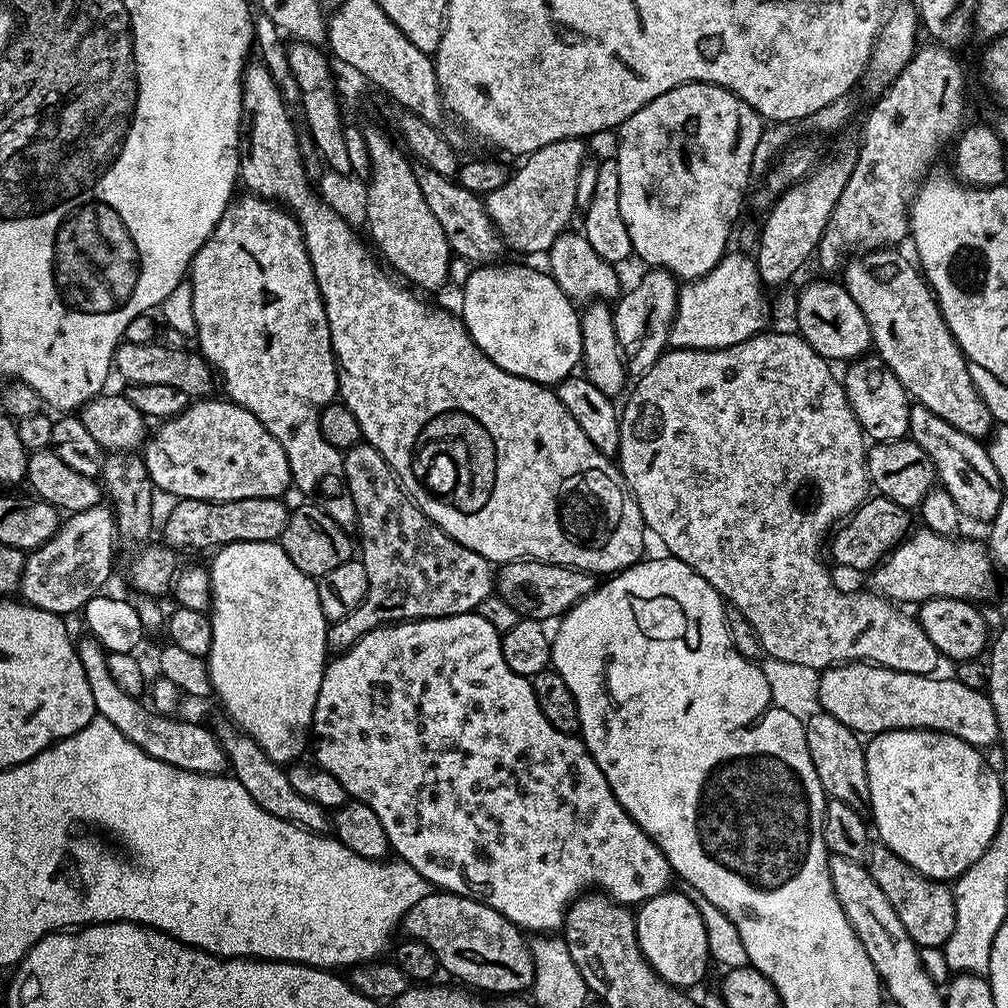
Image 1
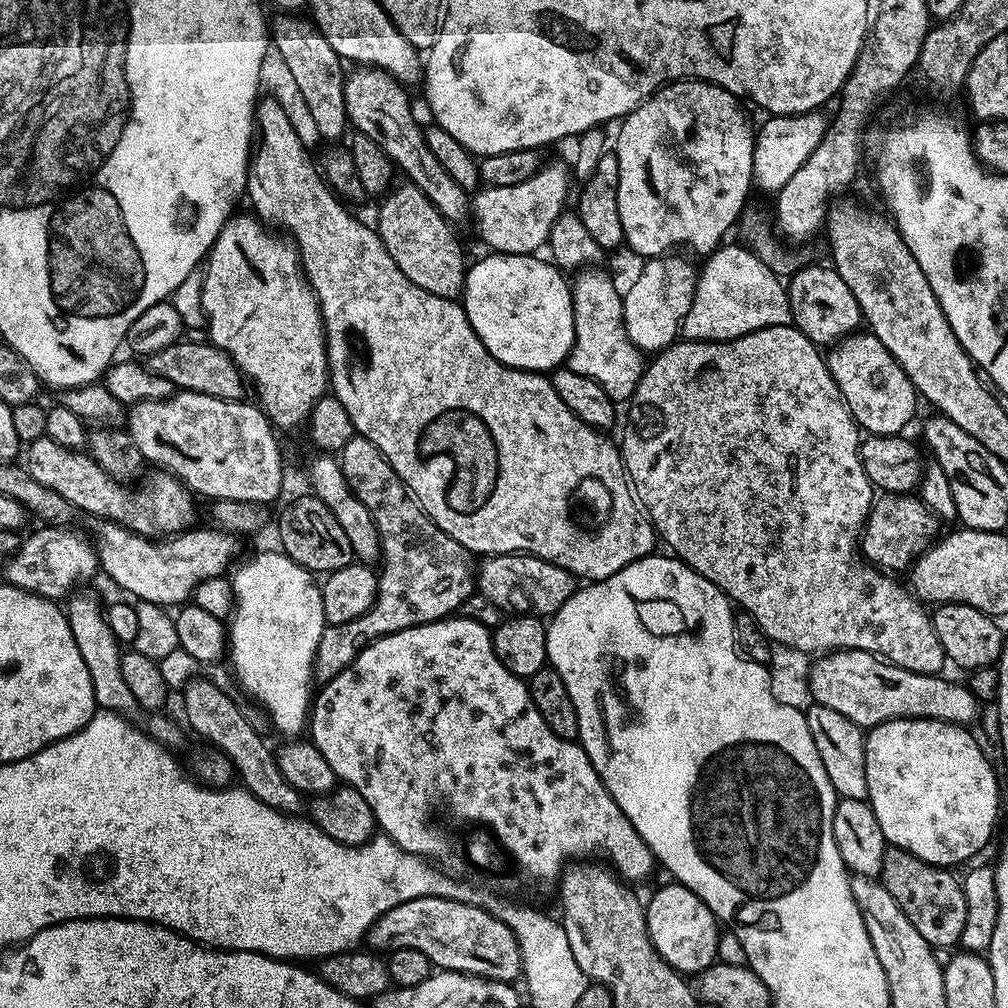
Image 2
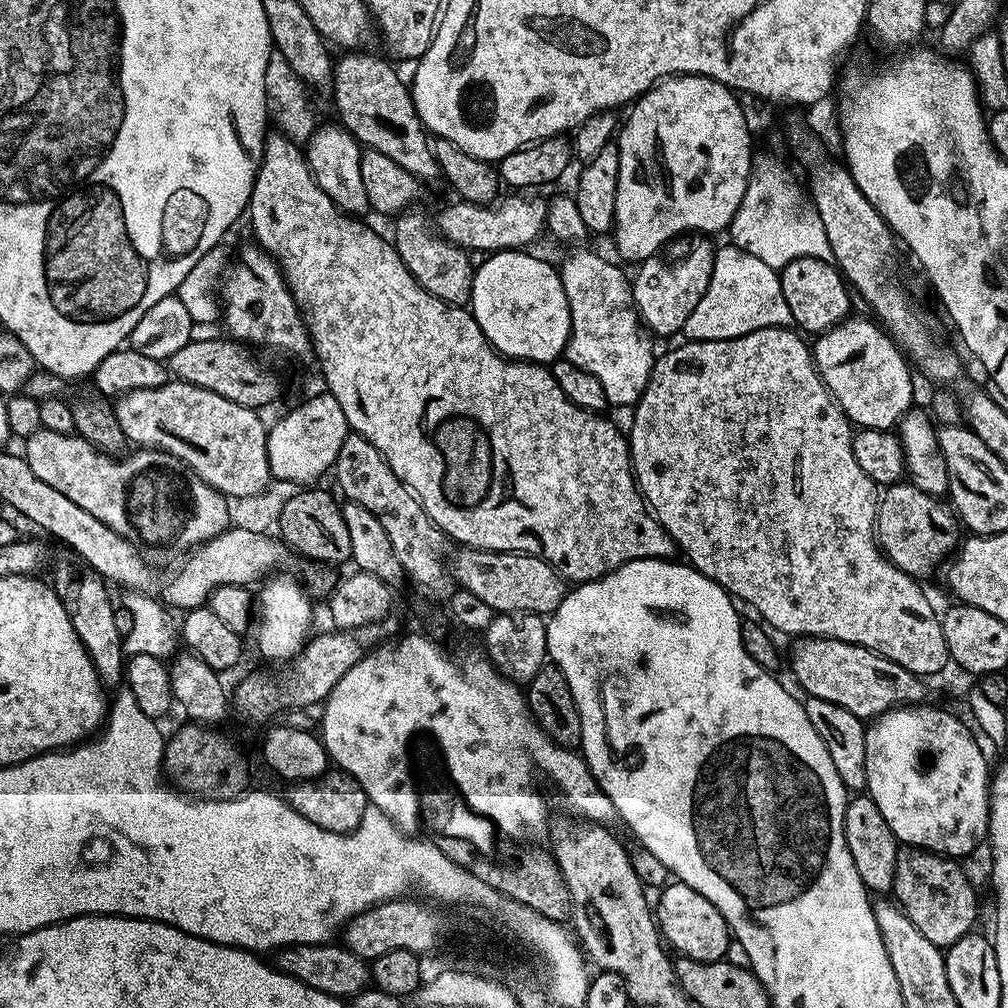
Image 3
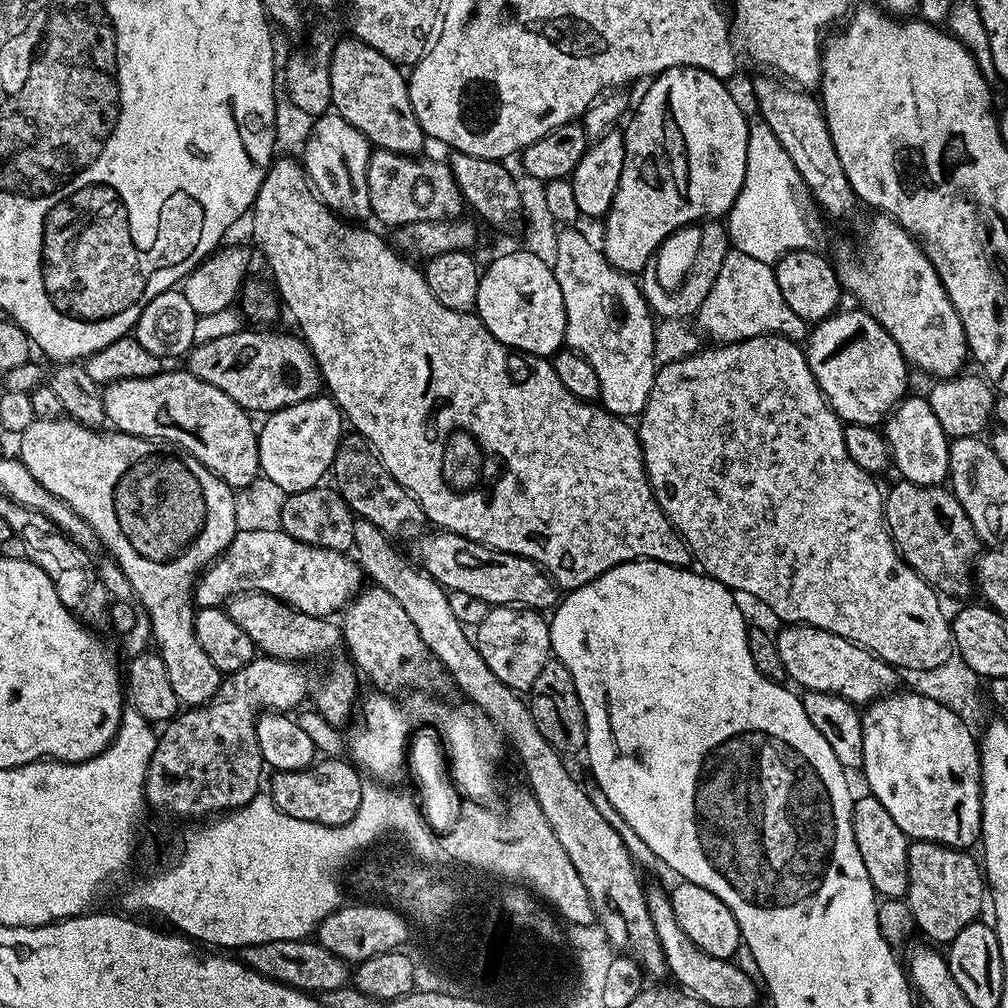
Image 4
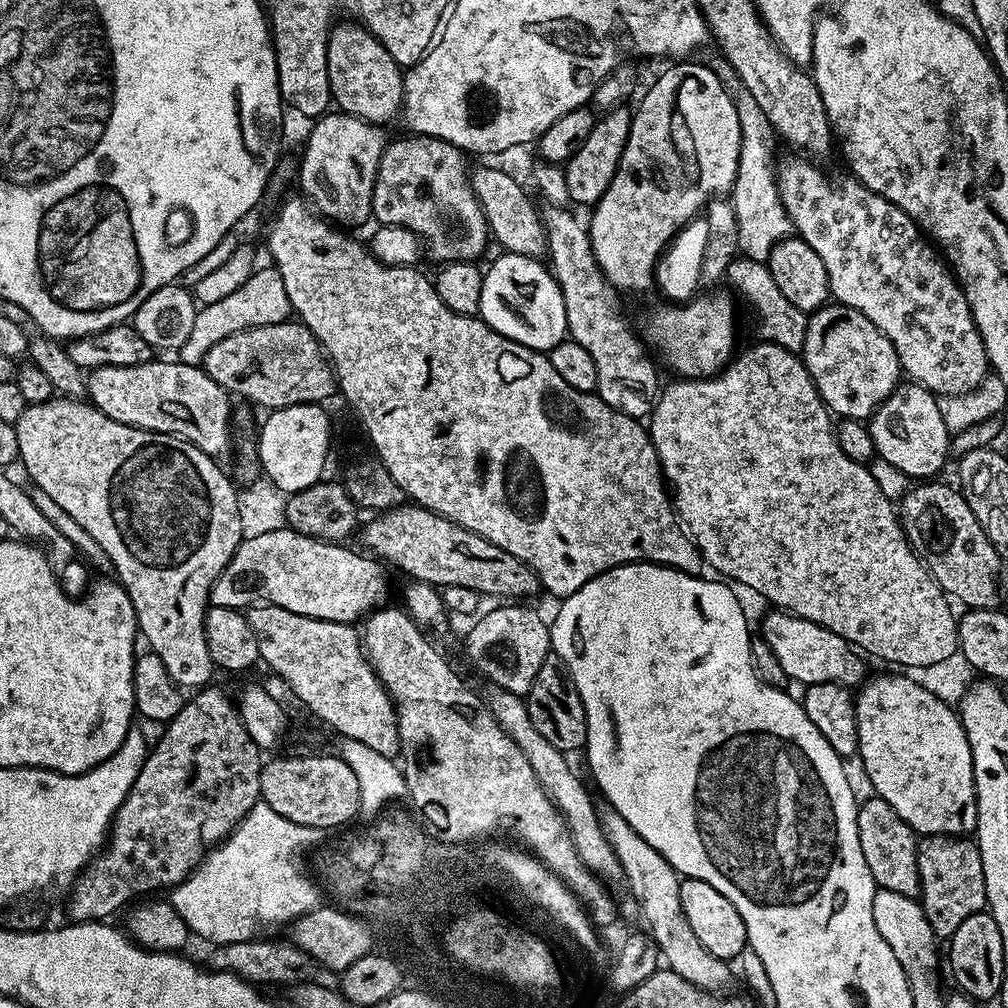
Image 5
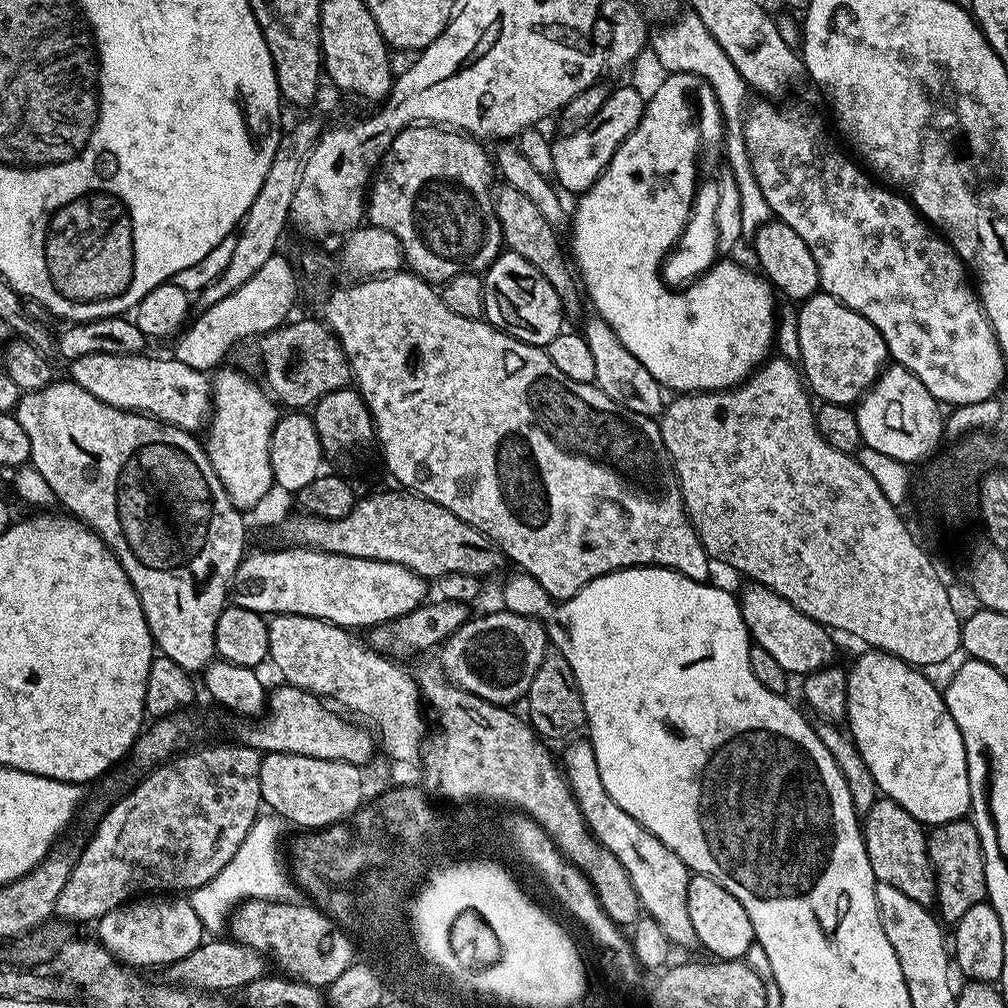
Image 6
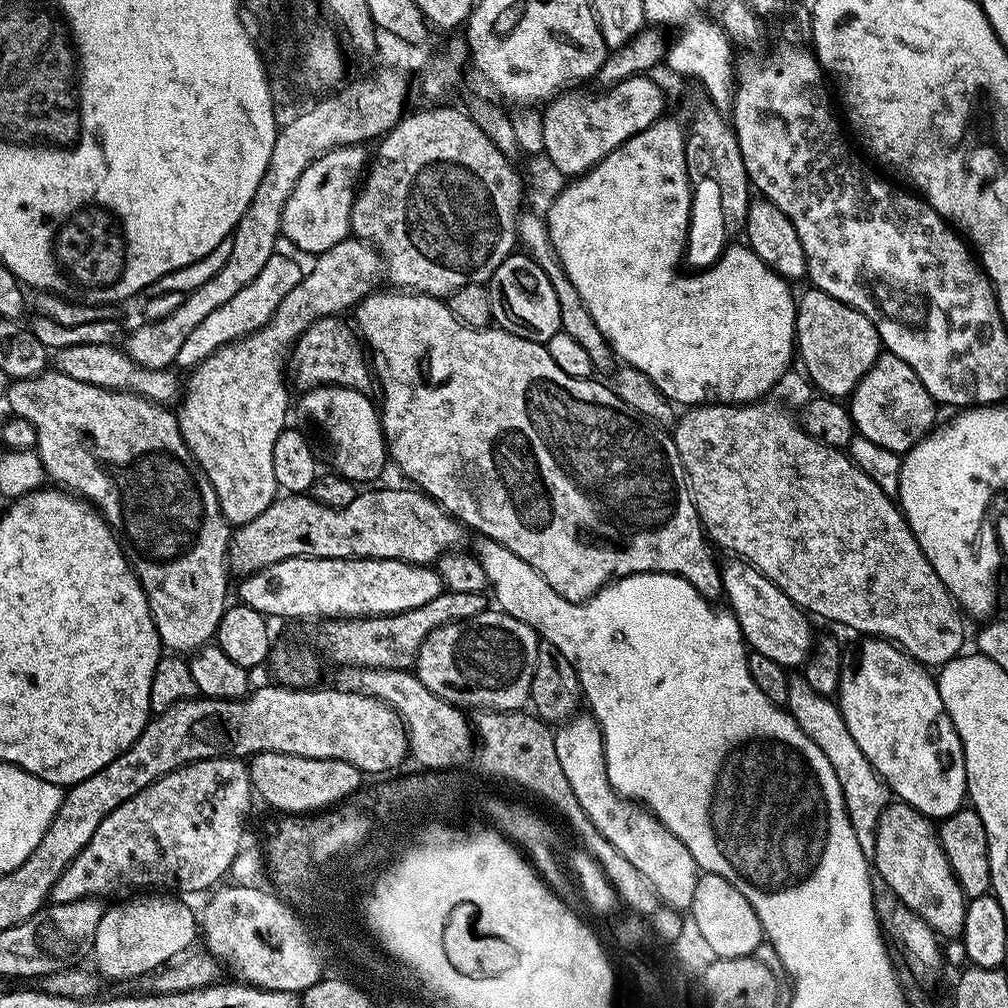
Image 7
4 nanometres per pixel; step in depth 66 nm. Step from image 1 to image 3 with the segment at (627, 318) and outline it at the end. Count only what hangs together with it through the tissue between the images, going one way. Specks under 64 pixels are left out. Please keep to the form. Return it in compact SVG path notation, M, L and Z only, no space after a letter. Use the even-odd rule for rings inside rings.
M711 239L693 240L696 241L691 241L684 256L671 261L672 268L667 268L660 258L649 258L639 261L637 268L640 269L637 270L636 277L631 277L632 301L636 304L636 312L645 329L657 337L679 333L710 285L716 248L708 241Z

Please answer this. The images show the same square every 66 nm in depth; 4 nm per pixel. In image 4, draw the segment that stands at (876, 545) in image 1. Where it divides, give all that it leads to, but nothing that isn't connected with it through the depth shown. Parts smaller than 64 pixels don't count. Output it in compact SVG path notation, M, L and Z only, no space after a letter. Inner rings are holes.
M905 479L899 483L887 489L884 521L900 556L937 593L945 597L970 595L974 592L974 565L981 555L982 541L966 510L962 510L962 502L944 486L922 486Z

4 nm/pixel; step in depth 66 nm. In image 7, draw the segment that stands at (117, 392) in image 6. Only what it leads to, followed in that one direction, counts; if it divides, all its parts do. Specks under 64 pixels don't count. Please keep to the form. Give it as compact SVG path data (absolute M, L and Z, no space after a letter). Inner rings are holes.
M83 344L82 346L66 346L55 349L55 371L66 374L66 378L78 378L78 382L93 384L99 388L113 388L115 392L133 392L153 400L156 404L171 405L181 395L182 384L176 381L175 371L167 368L144 368L128 357L127 351L119 347L103 344Z

